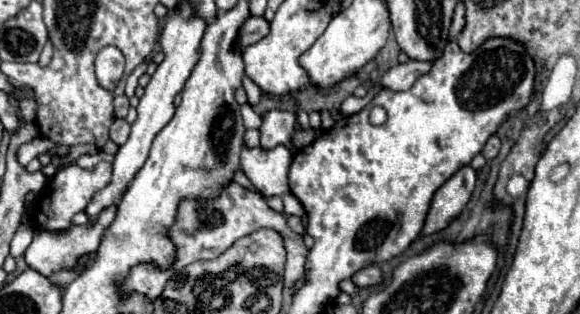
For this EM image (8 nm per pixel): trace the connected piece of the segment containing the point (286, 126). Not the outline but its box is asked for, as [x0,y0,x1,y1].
[261,111,295,149]

